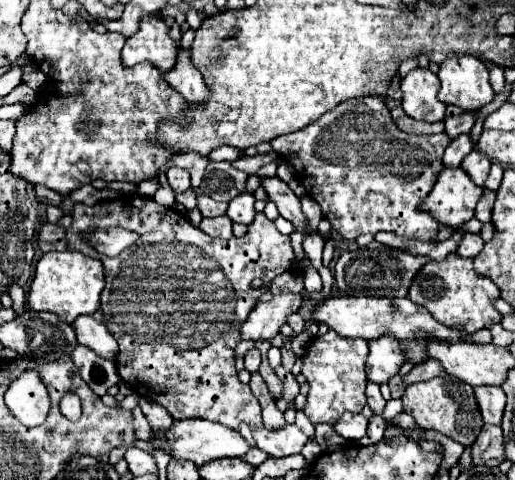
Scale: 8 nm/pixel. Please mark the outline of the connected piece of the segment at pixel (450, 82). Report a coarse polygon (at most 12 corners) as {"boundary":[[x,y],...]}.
{"boundary":[[443,61],[439,101],[477,111],[495,97],[485,63]]}

